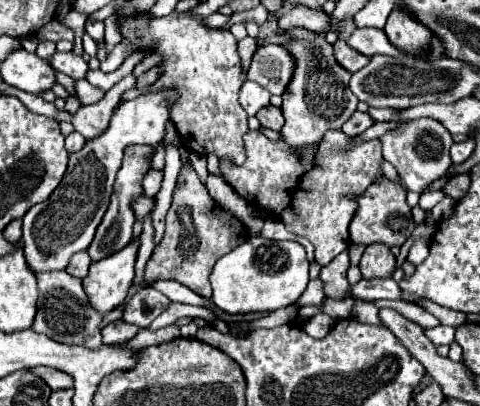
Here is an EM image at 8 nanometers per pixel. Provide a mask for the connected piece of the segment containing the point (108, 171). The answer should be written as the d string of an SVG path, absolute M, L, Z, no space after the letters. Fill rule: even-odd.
M164 88L122 102L114 110L114 116L106 132L94 140L88 140L82 150L70 154L66 174L58 188L50 194L48 200L36 204L24 216L22 250L26 262L32 264L34 272L64 270L72 254L86 250L90 246L94 232L110 204L114 178L118 168L122 166L124 146L132 142L156 146L166 136L166 126L170 122L170 106L176 100L178 90Z

